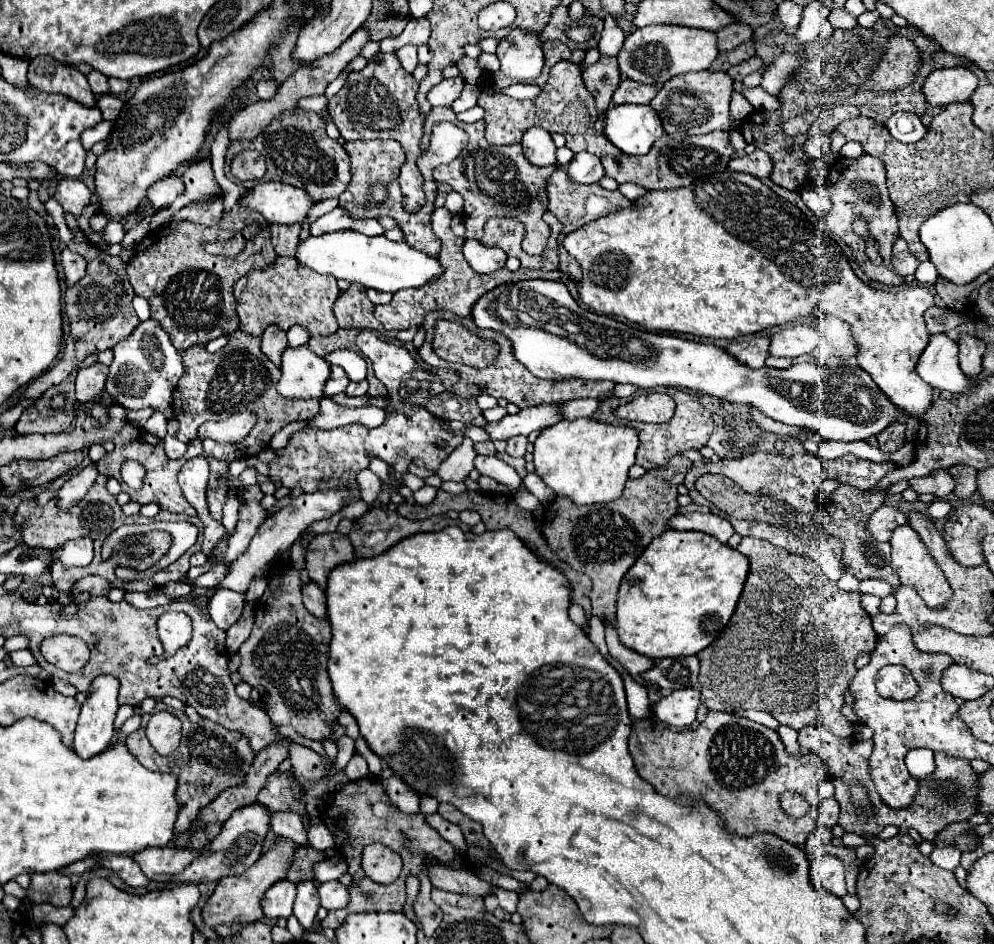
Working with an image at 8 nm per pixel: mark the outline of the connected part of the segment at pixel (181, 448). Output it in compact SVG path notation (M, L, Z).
M167 434L163 438L163 442L165 442L165 452L167 452L169 458L181 458L185 454L185 450L187 450L187 444L181 442L181 440L177 440L175 436Z

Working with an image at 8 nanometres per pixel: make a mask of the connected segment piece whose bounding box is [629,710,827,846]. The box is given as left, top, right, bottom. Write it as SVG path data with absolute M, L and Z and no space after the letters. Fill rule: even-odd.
M713 710L695 730L675 732L667 726L661 728L653 718L639 718L631 726L629 752L639 776L657 788L659 794L705 798L725 818L727 828L739 836L771 830L799 846L817 828L821 806L817 786L827 780L825 768L815 754L799 758L785 754L779 734L753 720ZM783 792L801 794L809 802L809 812L801 818L787 816L779 802Z

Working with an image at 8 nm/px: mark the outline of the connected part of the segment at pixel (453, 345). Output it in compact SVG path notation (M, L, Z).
M439 318L433 328L433 352L449 362L461 362L473 368L485 368L493 364L499 354L499 346L467 330L467 326Z

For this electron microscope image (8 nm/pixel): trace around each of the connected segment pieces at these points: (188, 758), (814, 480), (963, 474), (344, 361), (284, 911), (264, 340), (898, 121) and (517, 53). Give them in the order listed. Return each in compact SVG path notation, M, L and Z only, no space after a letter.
M179 712L179 720L183 724L183 738L179 750L171 756L161 756L155 752L151 746L149 738L145 736L145 726L147 726L149 714L143 714L143 724L137 732L127 736L127 748L129 752L149 770L153 772L163 772L163 774L175 774L179 778L177 782L177 804L179 804L179 814L175 822L175 838L183 834L189 824L197 818L201 808L205 808L211 800L215 800L225 788L237 786L245 780L245 774L249 766L253 764L253 750L241 734L235 734L231 730L225 730L217 722L203 720L201 724L191 724L185 712Z
M757 452L741 458L719 460L719 462L707 462L707 464L693 464L691 470L685 476L685 486L689 488L689 494L695 498L695 502L701 502L701 498L693 492L693 482L699 474L723 474L731 478L743 492L755 494L755 496L769 496L775 502L789 504L791 510L809 514L815 518L815 494L821 486L821 482L827 478L825 468L821 466L819 458L813 454L795 454L795 456L783 456L783 454L766 454Z
M953 466L953 468L949 468L949 474L955 480L953 494L957 498L967 498L975 492L975 488L977 488L977 482L975 482L977 470L971 470L969 466Z
M335 350L325 356L327 364L341 366L347 372L347 376L353 382L359 382L367 376L367 364L357 352L347 352L347 350Z
M279 880L265 892L261 900L263 916L269 920L275 920L281 916L289 918L293 902L295 902L295 884L289 880Z
M267 326L263 336L261 336L261 350L263 354L273 362L273 364L281 364L281 354L287 348L287 338L285 332L279 330L279 326Z
M897 112L893 114L887 122L885 128L891 132L893 138L897 138L899 142L917 142L925 136L927 128L923 126L921 118L913 112Z
M519 28L499 40L495 56L501 62L501 72L517 82L539 78L545 66L545 52L539 34Z

